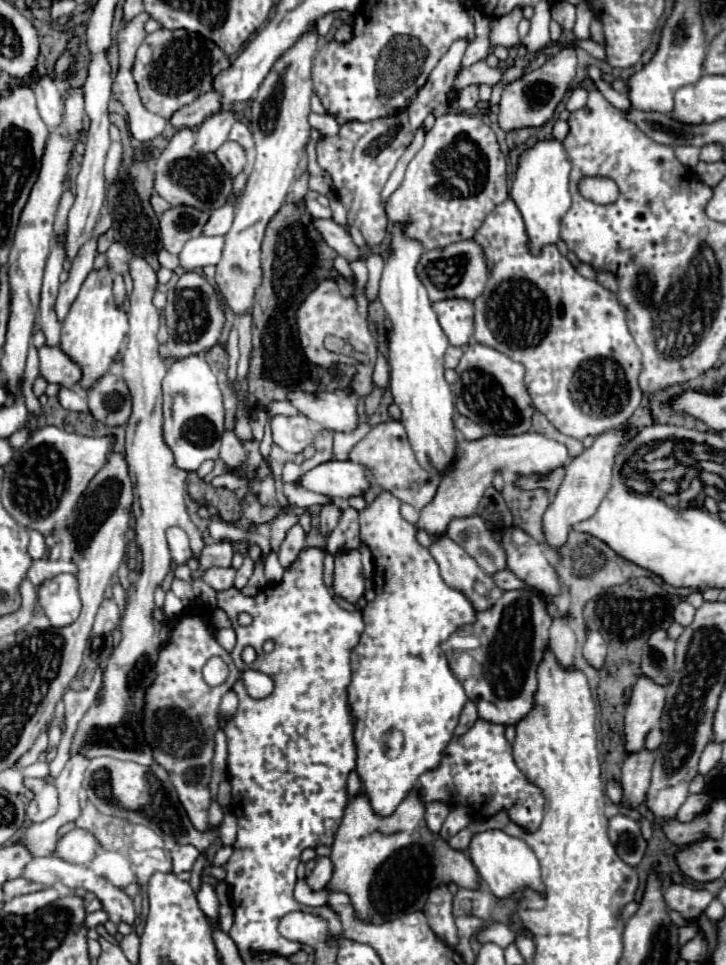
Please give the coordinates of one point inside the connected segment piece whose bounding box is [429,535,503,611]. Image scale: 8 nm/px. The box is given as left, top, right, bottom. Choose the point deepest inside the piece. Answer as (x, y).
(460, 571)

